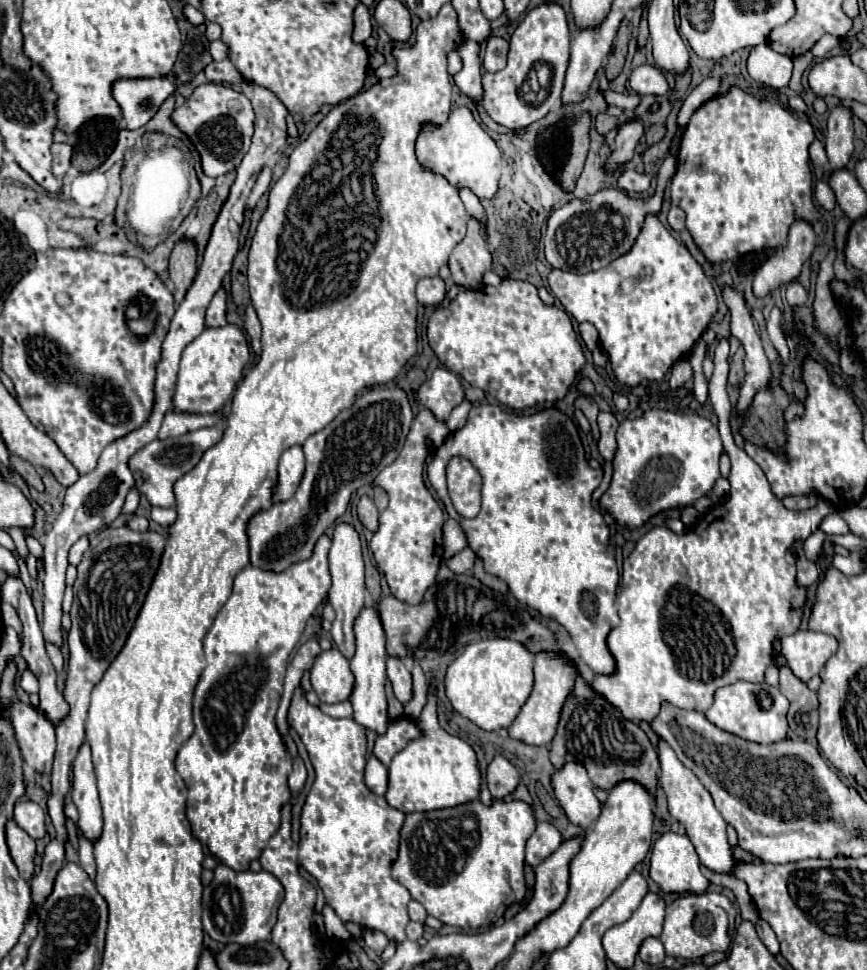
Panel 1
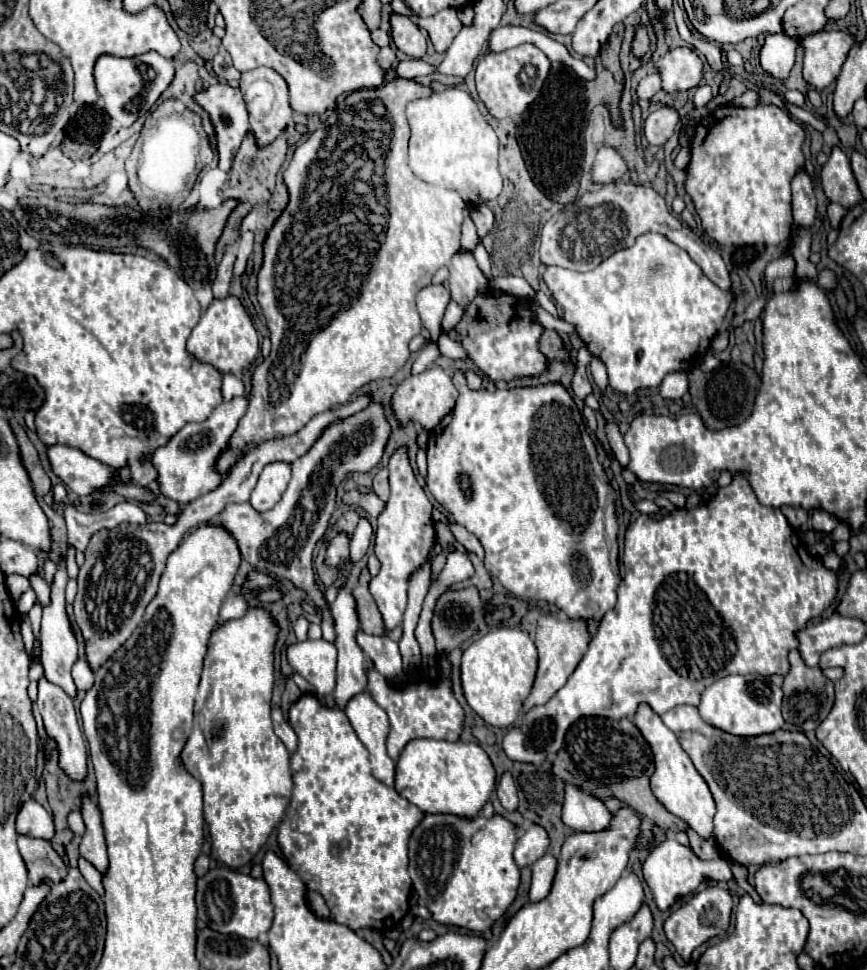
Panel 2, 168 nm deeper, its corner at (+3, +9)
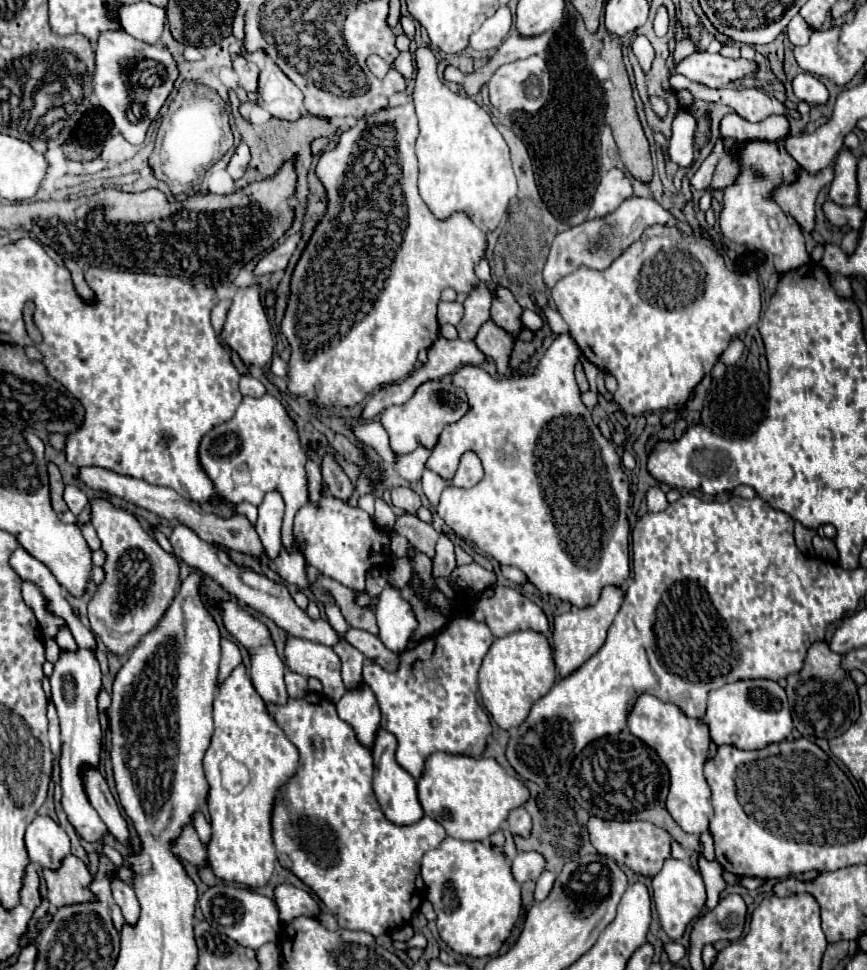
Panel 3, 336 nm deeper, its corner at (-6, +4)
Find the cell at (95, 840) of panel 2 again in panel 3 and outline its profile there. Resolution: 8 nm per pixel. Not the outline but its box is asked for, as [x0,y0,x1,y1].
[113,878,141,926]

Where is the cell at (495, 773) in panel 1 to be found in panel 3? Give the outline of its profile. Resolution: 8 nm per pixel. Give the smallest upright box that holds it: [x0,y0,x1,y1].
[507,808,533,838]

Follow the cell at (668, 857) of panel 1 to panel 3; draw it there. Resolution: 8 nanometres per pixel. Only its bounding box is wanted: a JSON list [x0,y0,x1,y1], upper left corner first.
[653,858,705,940]

